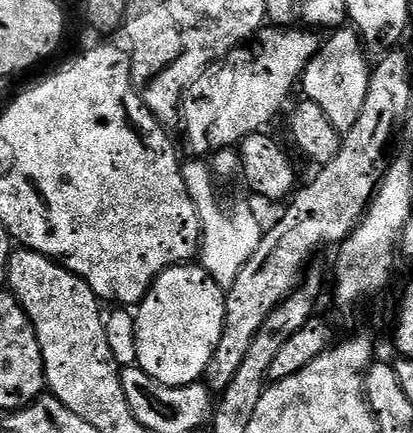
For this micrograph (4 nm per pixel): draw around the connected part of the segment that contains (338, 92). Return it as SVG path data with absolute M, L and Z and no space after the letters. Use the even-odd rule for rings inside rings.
M354 28L336 29L331 37L322 42L319 54L307 64L301 78L301 93L308 101L317 103L337 131L345 134L357 123L361 116L361 107L365 107L365 95L369 95L369 81L373 70L372 62L367 62L368 50L363 44L362 37Z

